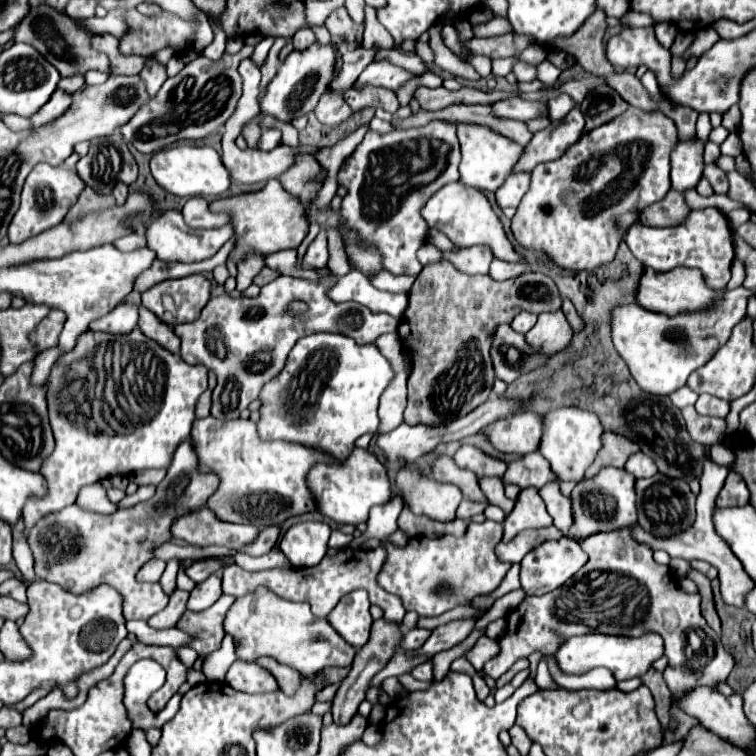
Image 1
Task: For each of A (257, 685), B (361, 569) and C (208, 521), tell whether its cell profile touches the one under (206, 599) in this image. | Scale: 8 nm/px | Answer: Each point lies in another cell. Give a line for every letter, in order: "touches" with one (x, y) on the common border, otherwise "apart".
A: apart
B: touches (221, 586)
C: apart

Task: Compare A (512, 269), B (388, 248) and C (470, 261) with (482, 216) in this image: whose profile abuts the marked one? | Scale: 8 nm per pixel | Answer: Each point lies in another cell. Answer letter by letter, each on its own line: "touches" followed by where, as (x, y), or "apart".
A: touches (509, 262)
B: touches (429, 198)
C: touches (476, 245)

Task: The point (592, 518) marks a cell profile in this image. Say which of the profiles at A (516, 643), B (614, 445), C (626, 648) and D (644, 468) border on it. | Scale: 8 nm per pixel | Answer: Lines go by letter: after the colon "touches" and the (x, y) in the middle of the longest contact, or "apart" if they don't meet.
A: touches (604, 531)
B: touches (602, 469)
C: apart
D: touches (629, 473)

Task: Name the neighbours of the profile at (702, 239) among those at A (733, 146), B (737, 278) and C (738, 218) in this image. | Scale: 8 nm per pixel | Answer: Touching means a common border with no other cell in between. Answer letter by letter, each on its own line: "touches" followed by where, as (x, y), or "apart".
A: apart
B: touches (731, 272)
C: touches (729, 223)

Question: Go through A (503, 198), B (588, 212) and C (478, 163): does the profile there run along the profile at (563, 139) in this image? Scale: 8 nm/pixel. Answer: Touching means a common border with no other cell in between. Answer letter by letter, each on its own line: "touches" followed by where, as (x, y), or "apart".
A: touches (523, 170)
B: touches (560, 157)
C: touches (518, 159)

